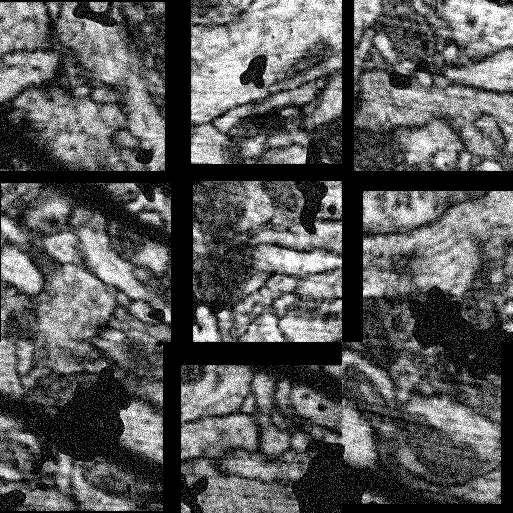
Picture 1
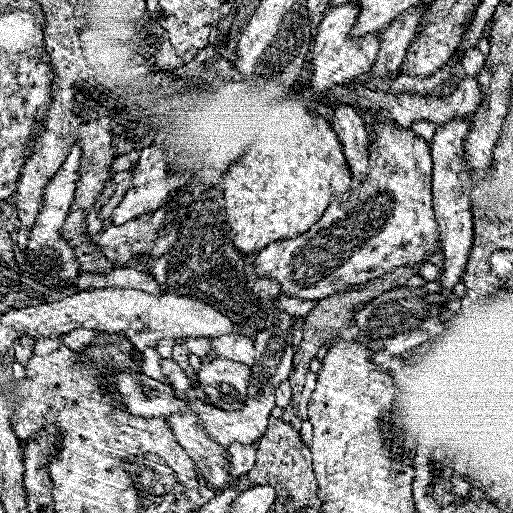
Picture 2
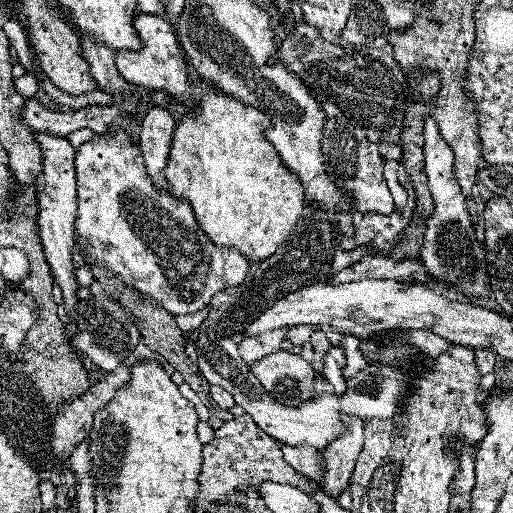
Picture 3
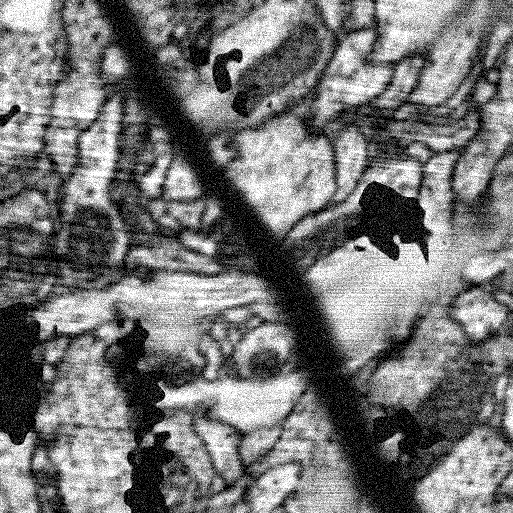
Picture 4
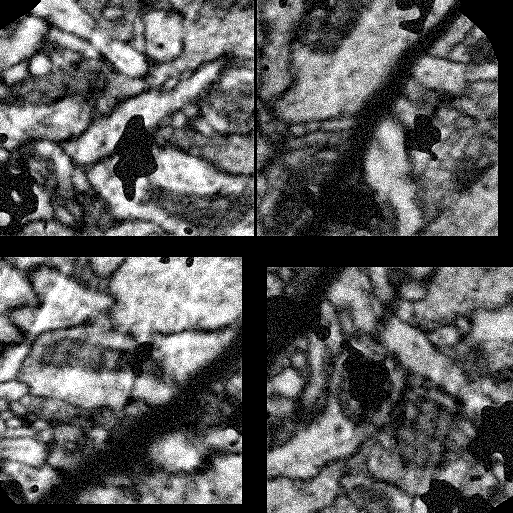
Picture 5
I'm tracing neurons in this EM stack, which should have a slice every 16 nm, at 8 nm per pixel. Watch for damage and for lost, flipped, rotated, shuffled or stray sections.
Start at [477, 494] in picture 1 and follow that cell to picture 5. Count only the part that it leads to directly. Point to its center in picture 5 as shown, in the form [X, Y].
[1, 367]

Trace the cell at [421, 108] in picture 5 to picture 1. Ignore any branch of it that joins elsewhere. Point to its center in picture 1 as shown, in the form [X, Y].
[63, 246]

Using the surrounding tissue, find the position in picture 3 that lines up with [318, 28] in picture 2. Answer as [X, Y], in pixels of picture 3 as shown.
[171, 29]

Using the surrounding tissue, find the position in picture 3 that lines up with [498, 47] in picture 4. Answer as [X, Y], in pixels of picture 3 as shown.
[16, 43]

